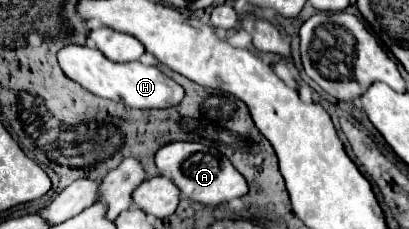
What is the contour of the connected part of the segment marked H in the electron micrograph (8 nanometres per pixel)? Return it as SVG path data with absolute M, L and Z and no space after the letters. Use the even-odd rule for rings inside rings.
M68 44L64 46L58 54L58 64L62 72L78 82L82 88L90 90L96 96L108 98L108 100L122 100L130 108L168 108L176 106L178 100L184 98L182 86L178 86L172 78L162 74L156 66L147 64L136 64L136 62L112 62L108 60L100 50L88 48L88 46L78 46L78 44Z

